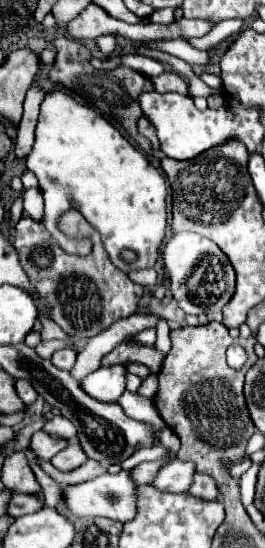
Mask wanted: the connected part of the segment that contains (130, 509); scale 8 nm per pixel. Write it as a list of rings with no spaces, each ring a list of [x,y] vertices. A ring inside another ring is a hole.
[[[121,470],[119,474],[103,474],[103,476],[97,476],[95,480],[83,482],[81,486],[65,486],[65,506],[71,518],[103,516],[125,524],[125,522],[131,522],[137,512],[137,484],[131,478],[129,470]],[[109,496],[115,496],[117,502],[111,504]]]

